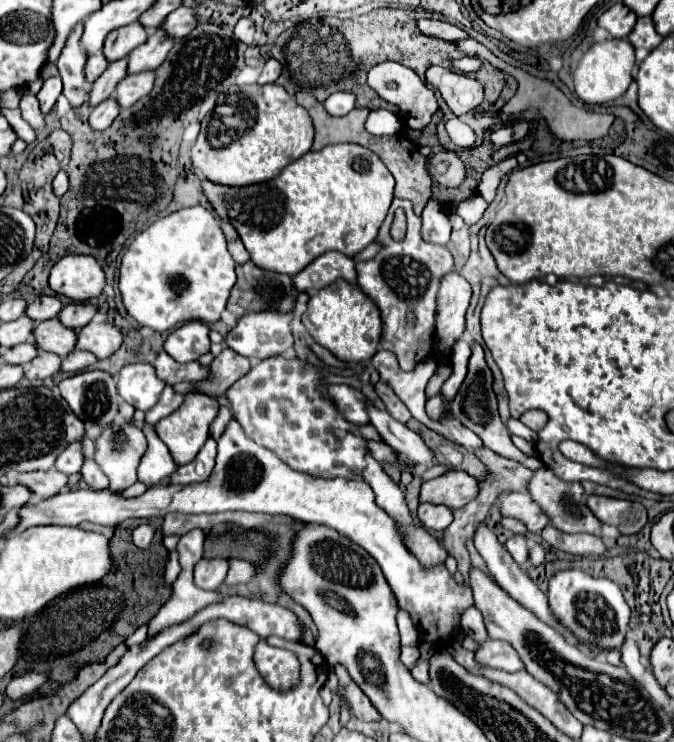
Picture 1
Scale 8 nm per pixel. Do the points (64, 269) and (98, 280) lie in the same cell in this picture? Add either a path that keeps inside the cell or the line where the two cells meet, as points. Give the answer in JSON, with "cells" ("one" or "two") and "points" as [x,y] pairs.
{"cells":"one","points":[[91,285]]}

